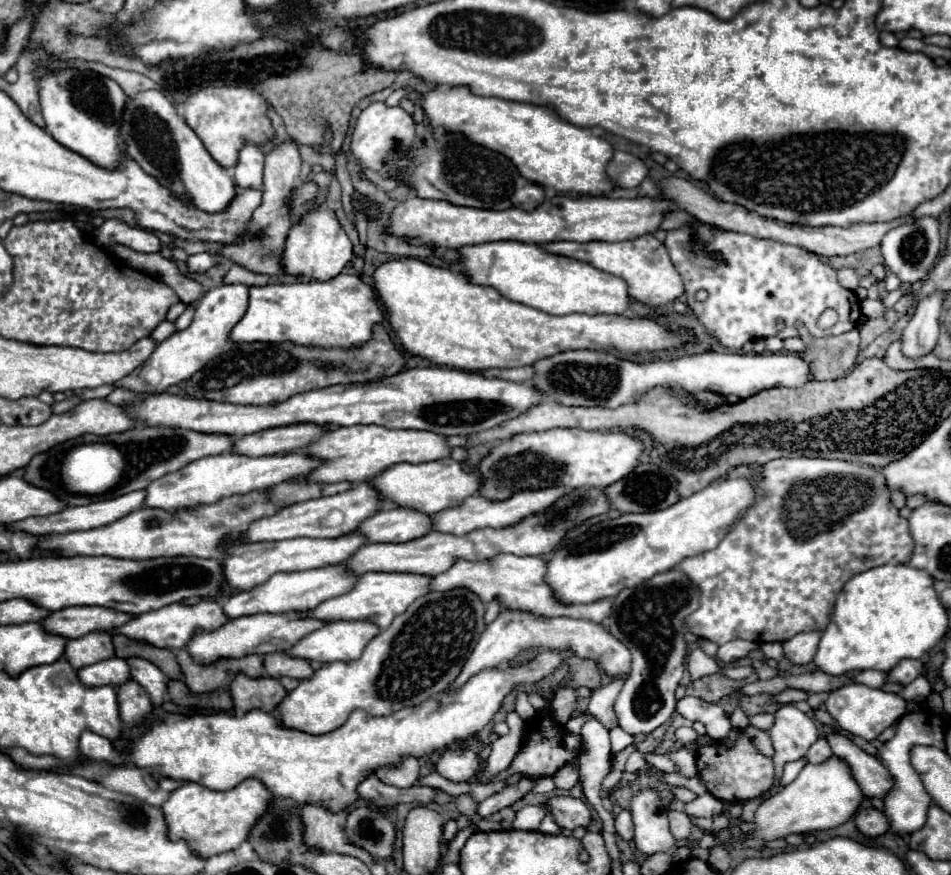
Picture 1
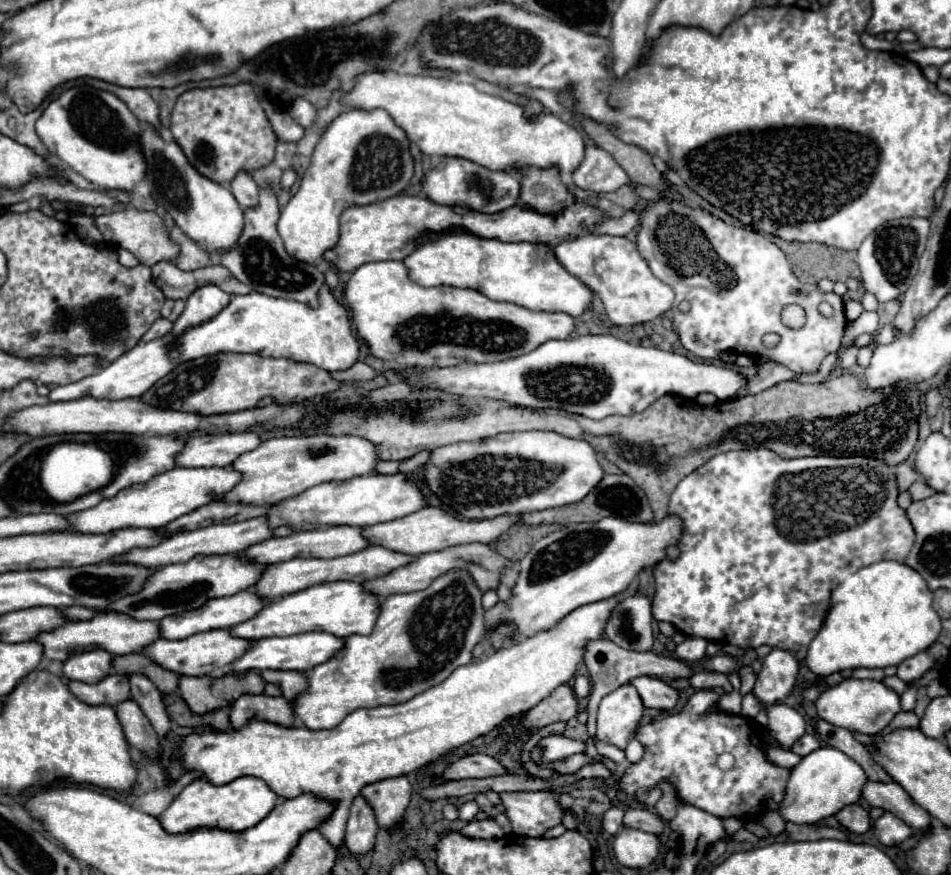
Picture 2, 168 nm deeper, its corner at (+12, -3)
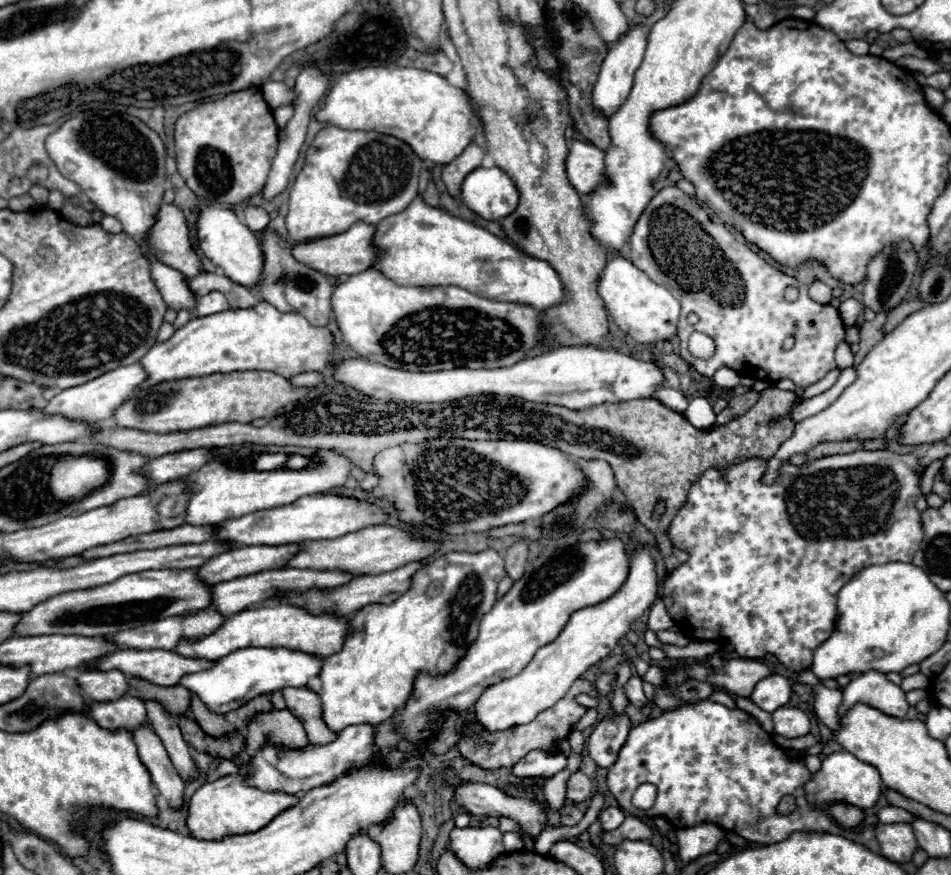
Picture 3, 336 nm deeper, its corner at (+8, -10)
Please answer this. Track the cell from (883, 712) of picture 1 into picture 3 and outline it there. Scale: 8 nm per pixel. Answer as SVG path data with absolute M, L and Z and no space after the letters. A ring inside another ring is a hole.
M874 670L852 678L842 694L844 698L838 708L838 718L842 718L854 704L868 704L894 718L906 718L908 712L908 702L902 688Z

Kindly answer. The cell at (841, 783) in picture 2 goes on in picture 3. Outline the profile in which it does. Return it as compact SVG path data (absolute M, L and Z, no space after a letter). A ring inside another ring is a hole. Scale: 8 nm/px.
M842 750L842 752L830 754L822 760L820 770L804 784L804 792L806 792L808 804L816 810L824 810L834 802L846 802L846 804L854 804L858 808L870 808L880 798L882 778L874 766L870 766L870 764L858 760L854 754Z

